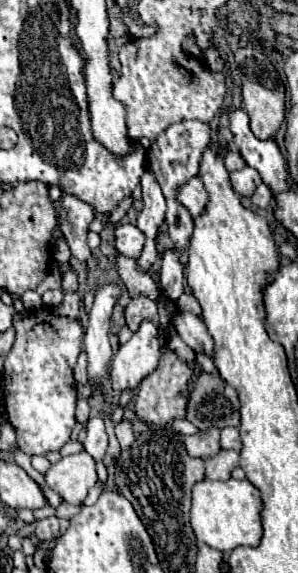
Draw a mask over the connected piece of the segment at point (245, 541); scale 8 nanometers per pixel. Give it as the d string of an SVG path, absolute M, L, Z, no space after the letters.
M203 479L193 487L193 505L191 505L191 529L199 543L205 543L217 551L229 553L239 545L255 547L263 537L263 499L261 491L251 485L247 479L227 479L211 481Z

